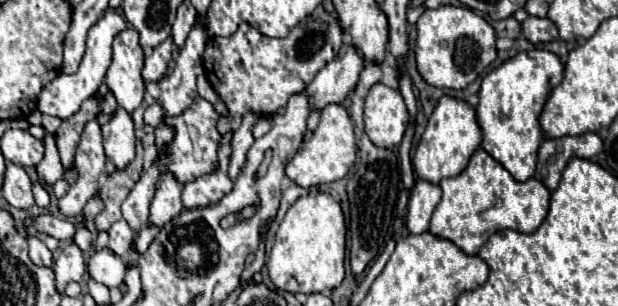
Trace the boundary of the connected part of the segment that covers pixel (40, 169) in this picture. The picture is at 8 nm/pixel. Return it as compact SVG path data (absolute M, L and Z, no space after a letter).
M46 134L44 146L46 146L46 154L44 154L44 160L36 166L36 172L40 182L44 182L46 186L52 186L56 180L62 178L62 162L60 162L56 140L52 134Z

